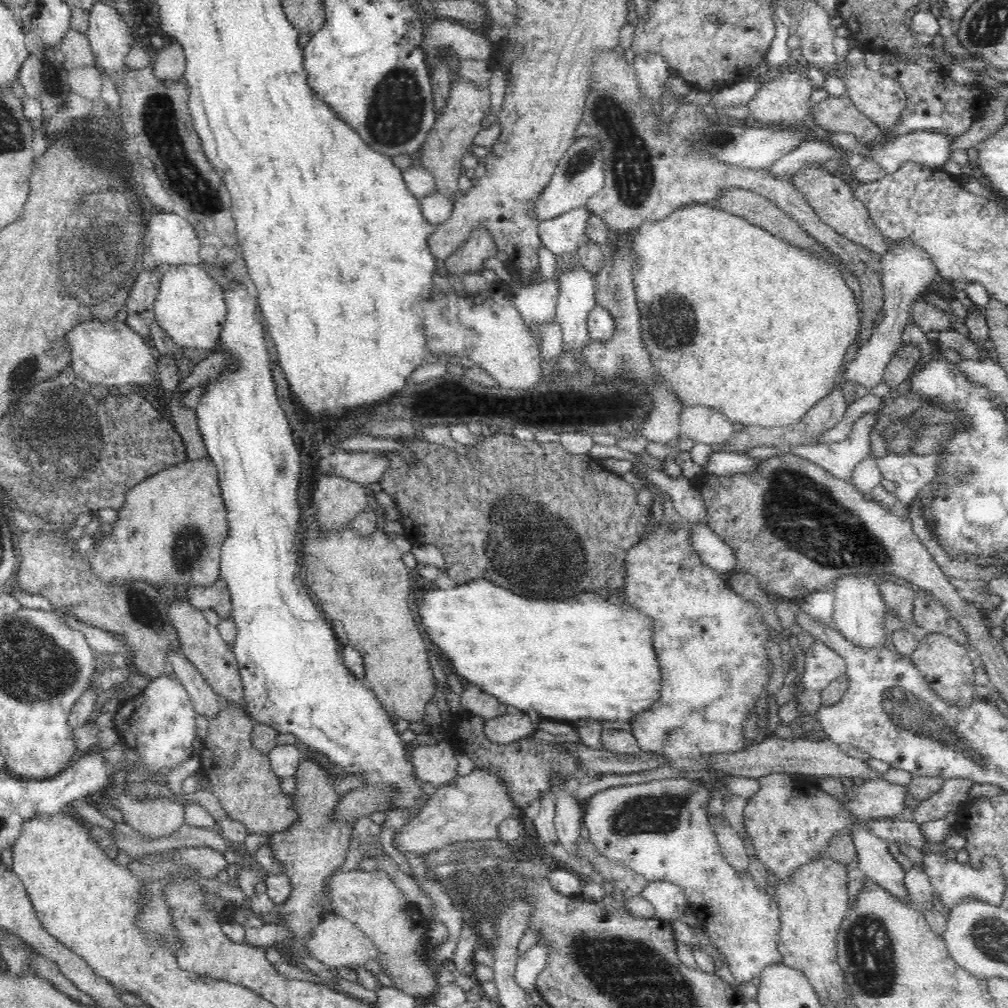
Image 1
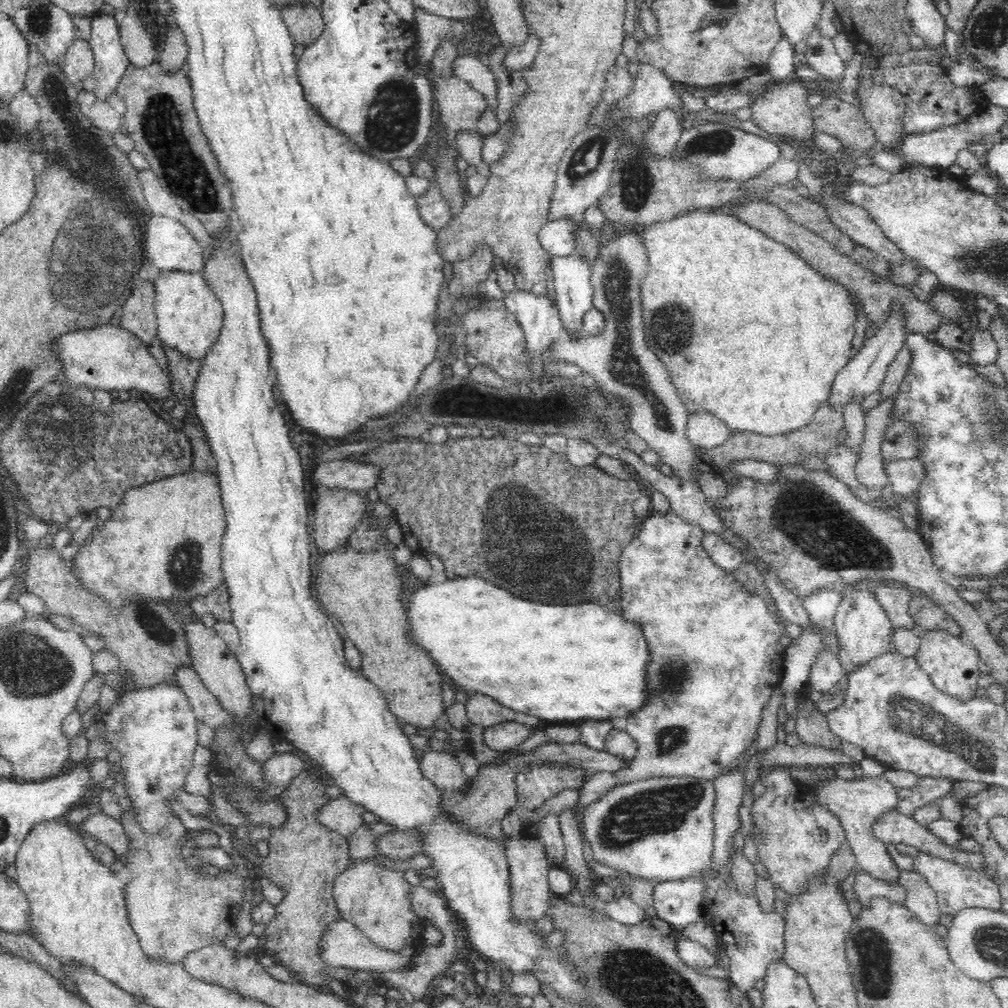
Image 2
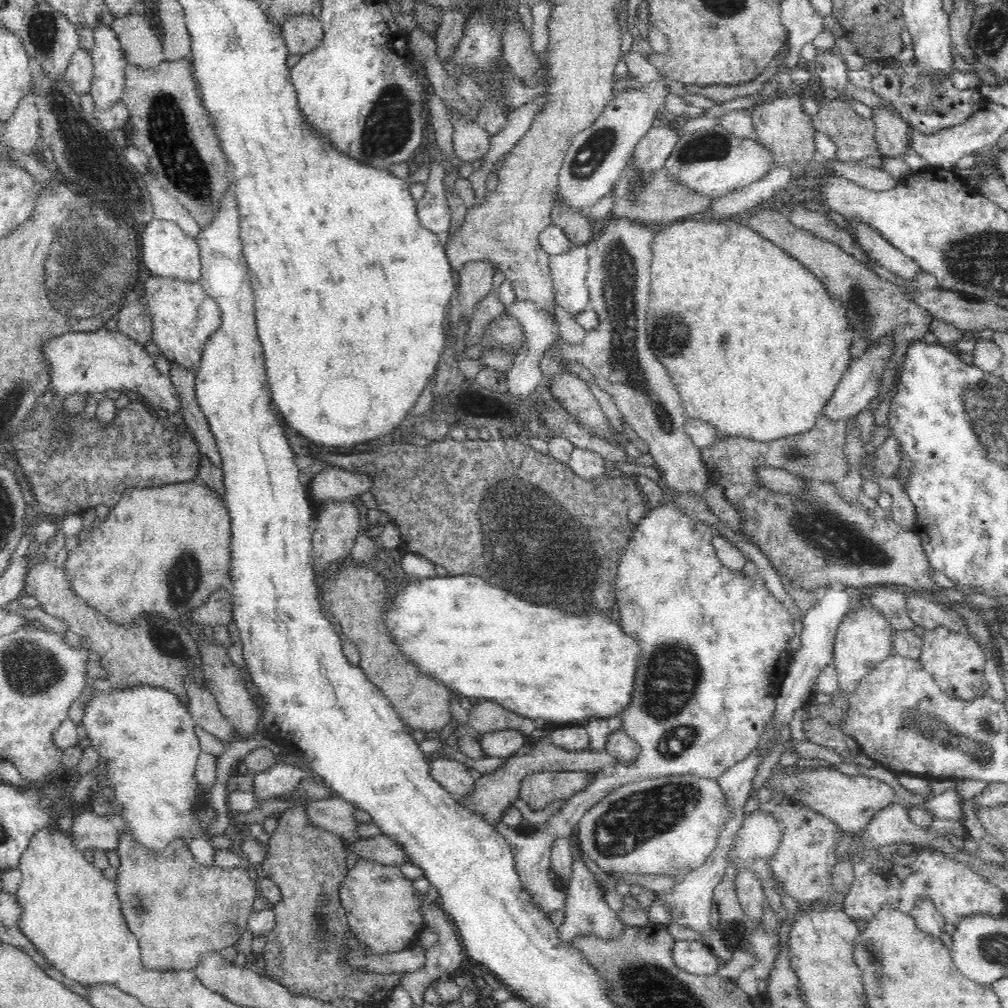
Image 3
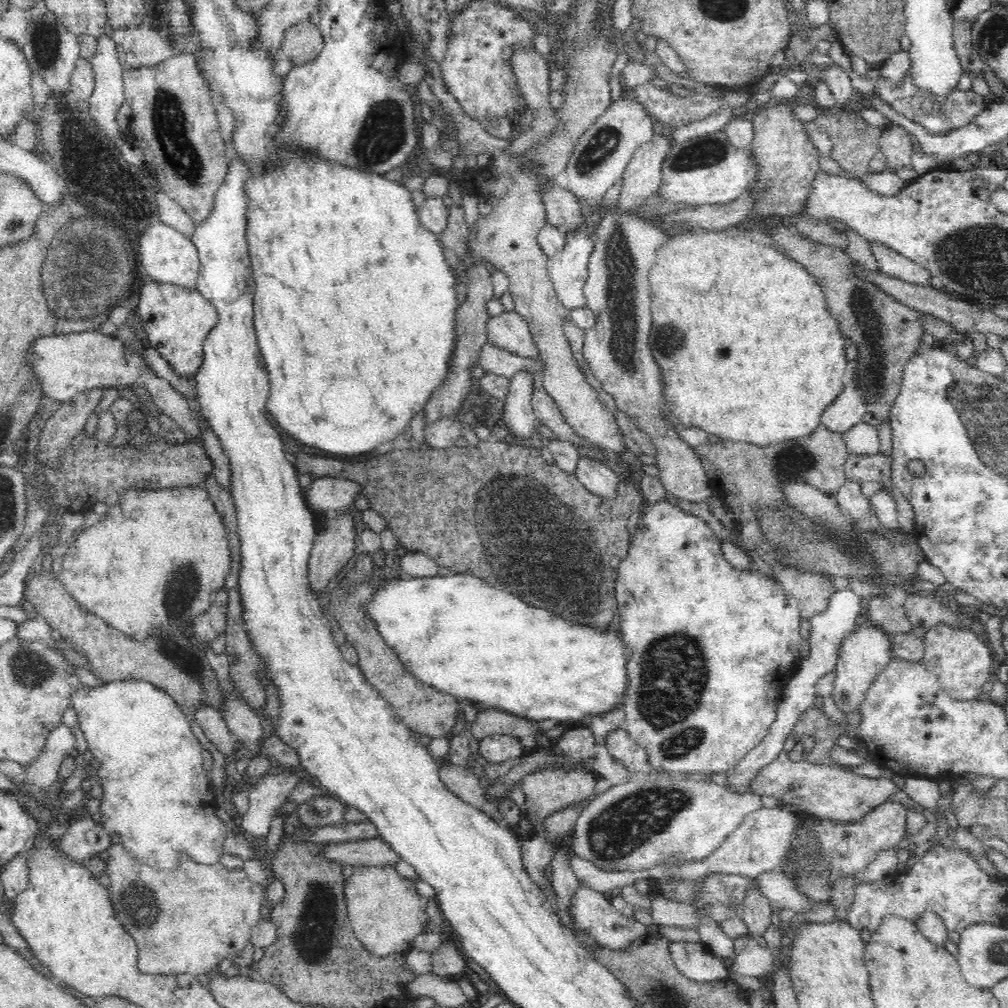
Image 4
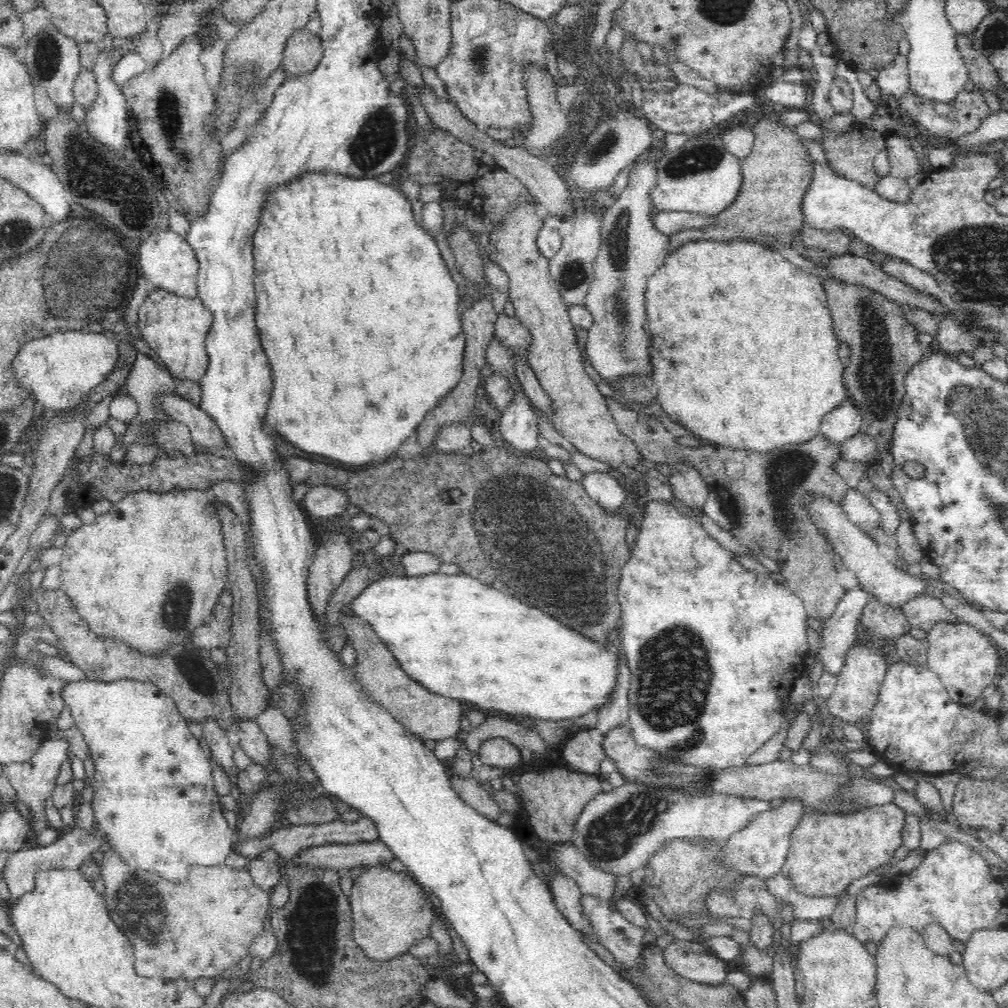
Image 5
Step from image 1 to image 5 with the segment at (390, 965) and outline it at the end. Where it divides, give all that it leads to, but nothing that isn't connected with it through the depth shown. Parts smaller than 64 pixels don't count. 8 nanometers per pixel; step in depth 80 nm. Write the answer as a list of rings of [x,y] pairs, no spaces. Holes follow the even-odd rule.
[[[370,867],[353,881],[349,901],[353,918],[353,939],[373,961],[391,961],[408,952],[414,943],[430,935],[435,920],[433,905],[424,888],[408,872]]]

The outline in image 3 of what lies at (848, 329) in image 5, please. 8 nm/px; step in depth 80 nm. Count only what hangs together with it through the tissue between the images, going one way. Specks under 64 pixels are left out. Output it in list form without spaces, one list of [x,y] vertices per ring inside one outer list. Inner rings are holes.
[[[762,210],[758,213],[752,212],[744,221],[751,230],[798,260],[808,271],[816,275],[820,282],[824,283],[830,299],[840,301],[840,305],[844,307],[844,315],[848,318],[850,329],[852,331],[858,330],[860,336],[866,338],[866,351],[872,345],[886,339],[894,341],[889,365],[884,369],[884,374],[880,376],[880,390],[869,404],[870,411],[874,414],[887,394],[897,388],[900,378],[900,372],[897,370],[903,368],[908,347],[913,342],[922,340],[922,337],[929,332],[928,328],[930,328],[933,316],[927,310],[916,305],[914,301],[910,301],[898,285],[890,283],[867,269],[858,258],[844,252],[837,244],[793,226],[786,218],[786,214]]]

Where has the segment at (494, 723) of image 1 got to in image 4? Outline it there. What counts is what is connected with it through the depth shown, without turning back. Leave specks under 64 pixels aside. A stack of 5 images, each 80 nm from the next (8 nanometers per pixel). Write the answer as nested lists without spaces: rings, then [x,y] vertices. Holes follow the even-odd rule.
[[[493,734],[492,736],[485,736],[479,742],[479,754],[488,762],[501,763],[520,758],[526,753],[522,749],[520,739],[502,734]]]

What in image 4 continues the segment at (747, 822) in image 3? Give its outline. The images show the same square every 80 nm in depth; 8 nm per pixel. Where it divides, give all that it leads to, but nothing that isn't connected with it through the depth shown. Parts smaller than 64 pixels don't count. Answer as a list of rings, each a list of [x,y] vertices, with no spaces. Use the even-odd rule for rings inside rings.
[[[777,805],[775,808],[762,807],[751,812],[732,832],[727,840],[712,854],[700,861],[693,861],[674,871],[671,876],[681,876],[686,881],[695,881],[712,873],[739,874],[758,878],[765,872],[780,869],[793,844],[794,832],[804,812],[800,808]]]

